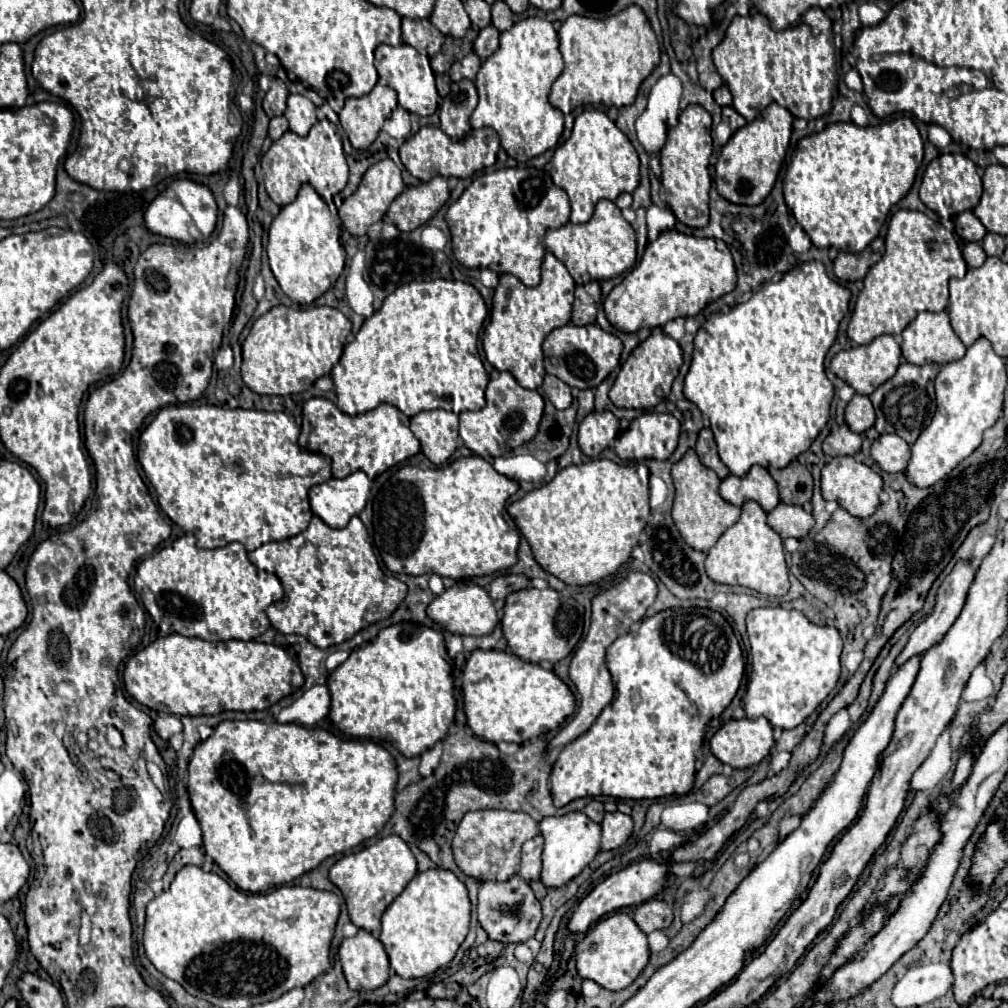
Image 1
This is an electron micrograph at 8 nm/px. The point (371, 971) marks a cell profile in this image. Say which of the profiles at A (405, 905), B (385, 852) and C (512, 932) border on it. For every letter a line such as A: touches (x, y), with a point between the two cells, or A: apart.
A: touches (385, 953)
B: touches (369, 932)
C: apart

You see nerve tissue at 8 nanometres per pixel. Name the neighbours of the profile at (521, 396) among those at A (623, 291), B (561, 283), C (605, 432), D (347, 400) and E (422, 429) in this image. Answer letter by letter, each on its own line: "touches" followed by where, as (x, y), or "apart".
A: apart
B: touches (516, 380)
C: apart
D: touches (484, 398)
E: touches (458, 429)

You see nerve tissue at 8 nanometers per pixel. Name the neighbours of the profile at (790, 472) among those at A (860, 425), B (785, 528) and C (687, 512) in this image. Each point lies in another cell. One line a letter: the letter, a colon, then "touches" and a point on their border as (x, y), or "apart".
A: apart
B: touches (794, 505)
C: apart

